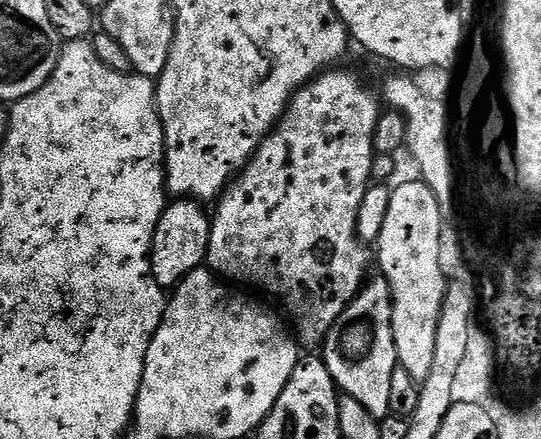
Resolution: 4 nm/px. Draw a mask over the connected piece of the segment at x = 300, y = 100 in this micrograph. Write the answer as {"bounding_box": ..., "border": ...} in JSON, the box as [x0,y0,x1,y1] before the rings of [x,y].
{"bounding_box":[207,69,383,344],"border":[[[325,69],[322,70],[321,74],[317,76],[315,79],[309,80],[308,83],[305,84],[304,87],[299,88],[298,91],[293,95],[293,100],[289,102],[287,105],[287,109],[281,114],[281,120],[277,123],[276,128],[270,131],[268,137],[266,139],[261,140],[261,144],[259,145],[259,149],[254,153],[249,159],[249,164],[245,166],[244,169],[230,182],[229,186],[225,188],[224,191],[221,192],[219,198],[216,200],[215,206],[217,206],[217,212],[212,212],[211,215],[211,226],[209,228],[209,253],[207,256],[207,263],[210,268],[222,280],[232,281],[234,284],[237,283],[246,283],[249,287],[262,287],[263,290],[266,291],[267,294],[270,295],[273,299],[278,299],[279,302],[285,306],[285,311],[289,315],[293,315],[293,327],[292,330],[295,332],[296,338],[300,340],[302,344],[305,343],[317,343],[320,344],[322,340],[324,340],[325,335],[329,331],[329,327],[332,323],[335,322],[337,318],[341,316],[341,314],[347,309],[347,305],[349,302],[357,296],[357,294],[361,291],[363,284],[366,282],[367,274],[365,275],[365,270],[368,269],[369,263],[371,267],[371,255],[367,252],[366,244],[362,243],[360,237],[357,236],[357,214],[359,213],[359,205],[363,205],[363,197],[367,193],[367,189],[371,186],[371,180],[373,177],[373,161],[375,158],[375,152],[373,150],[373,142],[375,141],[375,125],[379,121],[379,117],[381,116],[381,112],[383,110],[382,100],[379,98],[378,92],[377,95],[372,91],[371,88],[365,87],[365,83],[360,79],[359,76],[356,75],[353,71],[337,71],[341,69]]]}

